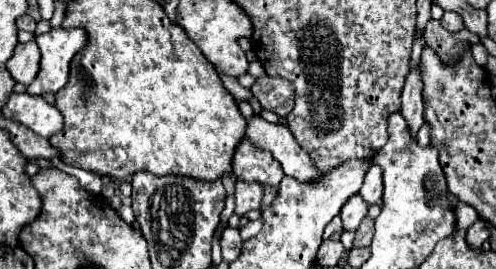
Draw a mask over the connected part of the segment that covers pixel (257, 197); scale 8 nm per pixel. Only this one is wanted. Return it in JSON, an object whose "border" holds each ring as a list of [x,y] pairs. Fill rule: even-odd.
{"border":[[[236,180],[236,186],[234,186],[236,210],[234,210],[234,214],[244,216],[250,210],[260,210],[260,202],[262,202],[262,186],[260,184],[246,184],[242,180]]]}

